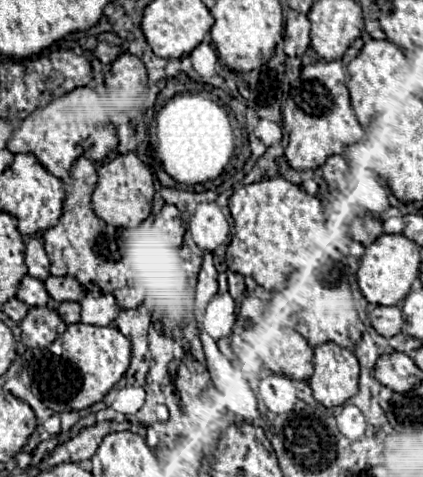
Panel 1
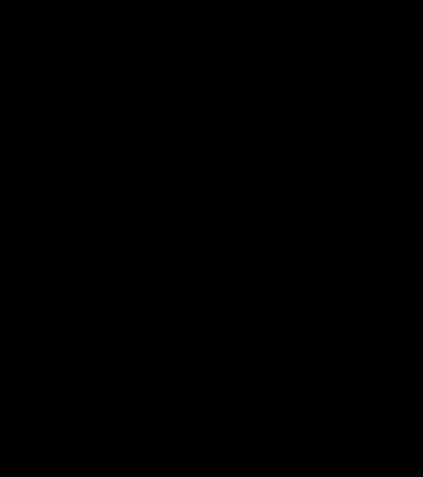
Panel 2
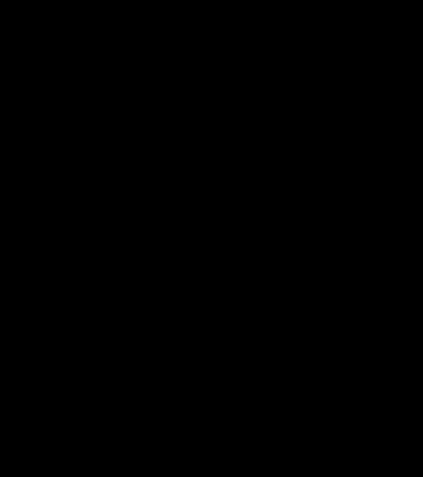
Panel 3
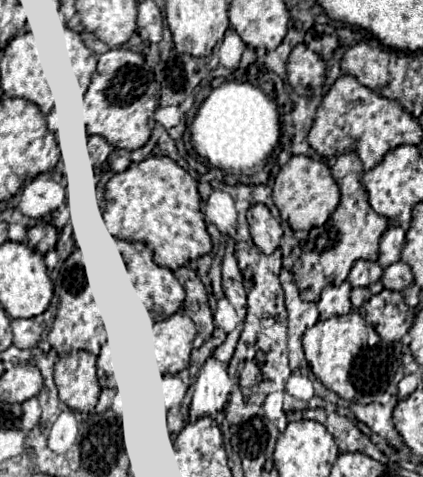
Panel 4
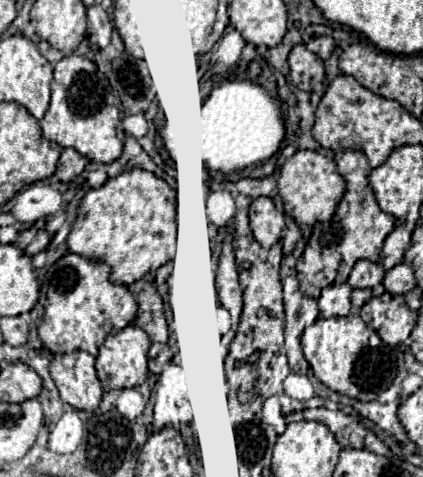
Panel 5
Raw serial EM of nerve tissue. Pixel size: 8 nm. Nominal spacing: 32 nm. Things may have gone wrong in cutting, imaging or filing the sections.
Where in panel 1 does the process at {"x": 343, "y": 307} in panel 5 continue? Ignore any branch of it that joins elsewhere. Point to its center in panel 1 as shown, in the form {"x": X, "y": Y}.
{"x": 101, "y": 311}

